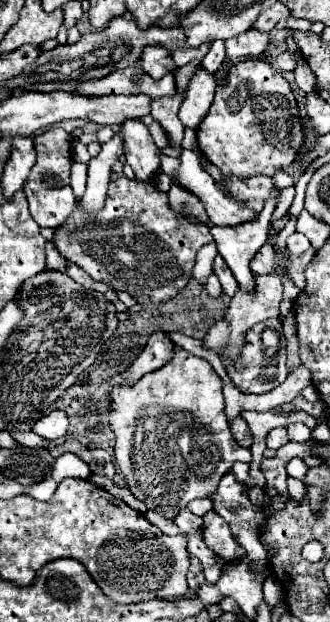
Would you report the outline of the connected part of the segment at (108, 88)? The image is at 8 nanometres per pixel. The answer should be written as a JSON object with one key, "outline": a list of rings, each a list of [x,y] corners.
{"outline":[[[131,66],[125,70],[117,70],[101,80],[89,80],[75,88],[77,94],[85,96],[111,96],[111,94],[145,94],[149,98],[171,96],[175,94],[175,78],[173,74],[165,74],[161,80],[149,78],[141,66]]]}

